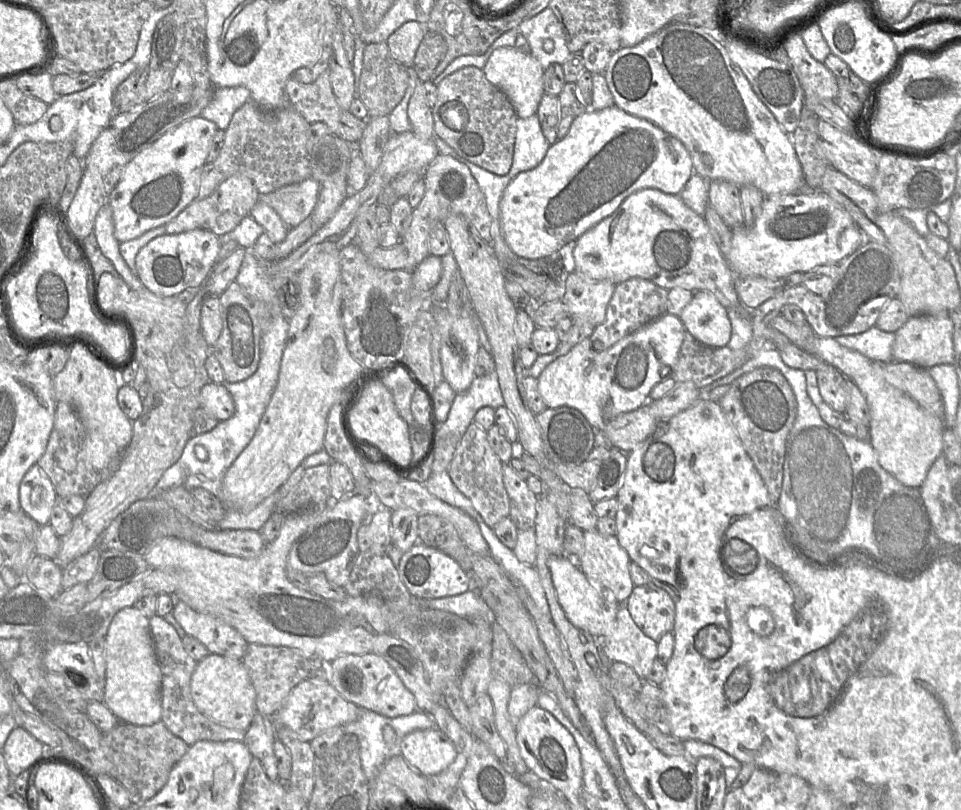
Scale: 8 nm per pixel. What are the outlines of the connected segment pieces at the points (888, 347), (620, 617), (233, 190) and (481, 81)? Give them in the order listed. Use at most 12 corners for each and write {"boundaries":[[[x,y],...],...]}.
{"boundaries":[[[871,327],[834,338],[873,362],[893,361],[895,334]],[[621,604],[602,641],[610,662],[629,665],[645,680],[657,659]],[[241,174],[223,181],[166,224],[171,235],[220,236],[249,216],[260,193]],[[482,69],[440,81],[434,138],[509,172],[519,118]]]}

